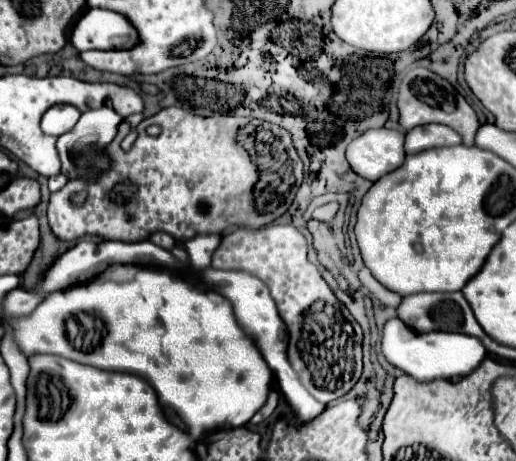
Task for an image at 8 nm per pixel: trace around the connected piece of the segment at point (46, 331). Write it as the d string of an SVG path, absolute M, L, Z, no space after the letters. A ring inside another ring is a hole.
M142 267L130 281L118 283L96 277L78 287L74 285L54 291L34 309L32 315L16 321L16 339L26 357L34 353L50 353L104 371L128 371L140 375L154 387L160 405L174 409L182 417L192 439L198 439L202 433L212 429L232 429L248 423L264 405L274 379L254 341L248 339L236 323L230 303L222 295L208 289L202 291L198 283L186 281L182 275L174 275L174 271L168 269ZM68 315L78 315L82 333L80 349L76 349L70 343L72 339L66 335ZM80 317L90 325L82 325Z

